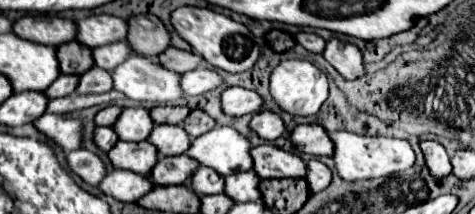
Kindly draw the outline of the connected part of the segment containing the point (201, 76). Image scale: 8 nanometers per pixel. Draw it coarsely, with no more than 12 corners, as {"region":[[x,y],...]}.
{"region":[[212,69],[182,75],[184,95],[202,95],[220,87],[222,77]]}

